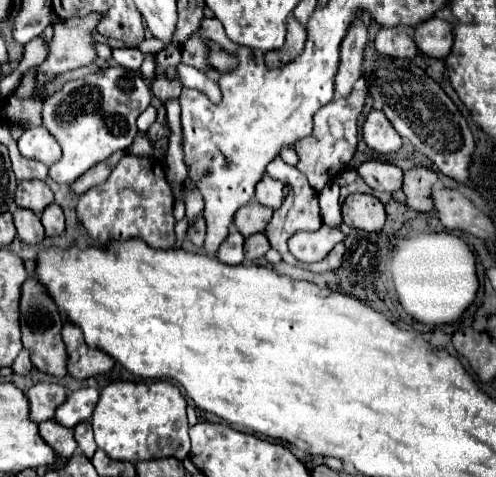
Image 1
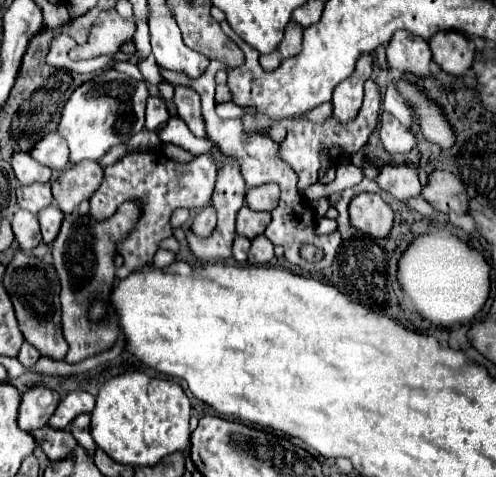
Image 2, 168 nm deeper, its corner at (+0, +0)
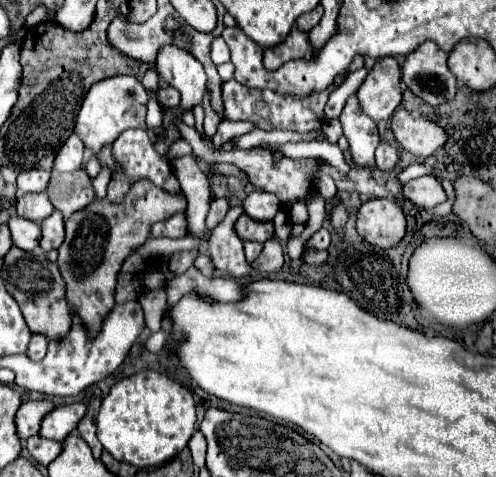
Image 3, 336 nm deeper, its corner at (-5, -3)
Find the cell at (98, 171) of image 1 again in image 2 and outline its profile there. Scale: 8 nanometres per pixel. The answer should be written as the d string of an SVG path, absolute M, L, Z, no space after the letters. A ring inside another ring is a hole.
M80 161L66 169L56 181L52 181L52 195L62 213L72 213L78 205L88 199L104 177L104 169L96 161Z

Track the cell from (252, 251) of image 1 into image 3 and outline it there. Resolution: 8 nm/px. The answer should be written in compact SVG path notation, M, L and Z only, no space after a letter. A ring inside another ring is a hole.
M273 236L271 240L267 240L263 244L263 252L259 254L259 258L251 266L253 266L253 270L267 272L267 274L281 270L281 266L283 266L283 248L281 248L279 238Z

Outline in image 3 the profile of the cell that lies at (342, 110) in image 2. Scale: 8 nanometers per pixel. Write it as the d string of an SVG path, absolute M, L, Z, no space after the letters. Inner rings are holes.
M353 94L347 100L339 120L343 126L343 134L349 140L349 148L351 148L355 164L369 166L369 168L375 166L373 154L379 144L379 134L377 134L375 122L365 112L361 112L357 94Z

